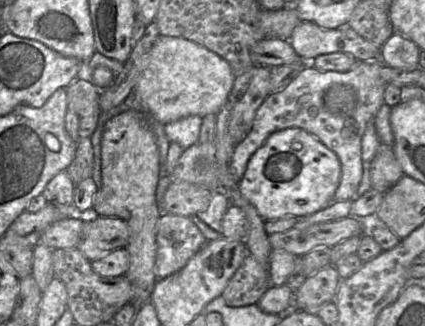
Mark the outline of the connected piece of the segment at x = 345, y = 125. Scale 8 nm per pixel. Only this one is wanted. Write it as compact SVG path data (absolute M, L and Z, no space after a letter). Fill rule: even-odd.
M380 61L357 62L346 72L319 71L306 64L298 77L283 91L271 94L258 109L253 126L247 137L235 145L230 173L239 184L253 154L263 146L275 132L289 129L303 129L316 137L333 151L341 164L341 178L331 203L356 199L363 175L362 137L366 126L374 121L384 104L384 90L387 84L381 77L383 66Z

